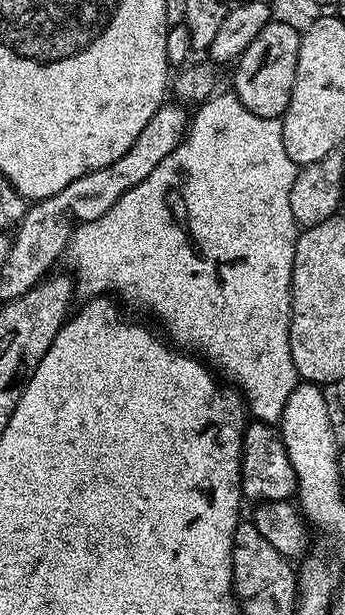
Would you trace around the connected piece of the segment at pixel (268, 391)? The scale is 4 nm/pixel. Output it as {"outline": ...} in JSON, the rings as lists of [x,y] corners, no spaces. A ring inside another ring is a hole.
{"outline":[[[215,93],[197,108],[198,112],[193,112],[189,128],[186,132],[186,138],[183,139],[179,147],[172,153],[168,153],[168,157],[164,157],[164,161],[160,161],[160,165],[156,165],[156,169],[152,169],[152,173],[148,173],[148,177],[144,177],[144,181],[140,181],[140,185],[136,185],[136,189],[128,189],[128,193],[124,193],[124,197],[120,197],[120,201],[116,201],[116,205],[112,205],[112,209],[108,209],[108,213],[104,213],[104,217],[96,217],[96,221],[91,223],[80,223],[74,230],[74,235],[70,239],[68,248],[68,260],[74,266],[73,274],[76,276],[76,291],[79,296],[84,297],[119,297],[122,295],[121,302],[123,304],[131,303],[134,307],[147,307],[156,318],[162,322],[161,330],[168,336],[171,344],[177,345],[179,348],[185,349],[190,353],[197,353],[211,368],[219,369],[222,367],[221,378],[227,384],[233,385],[240,392],[245,406],[248,408],[249,414],[257,419],[260,423],[277,424],[284,413],[284,405],[288,401],[288,397],[298,386],[300,380],[296,373],[296,365],[292,361],[292,349],[290,348],[290,286],[292,285],[292,265],[294,264],[294,254],[296,253],[296,241],[300,234],[300,228],[296,220],[292,217],[292,201],[290,194],[292,193],[292,181],[296,181],[300,170],[299,164],[294,163],[288,157],[287,151],[284,149],[284,137],[282,136],[282,120],[269,119],[268,117],[256,117],[256,113],[252,113],[248,109],[244,109],[241,101],[233,95],[233,93]]]}

